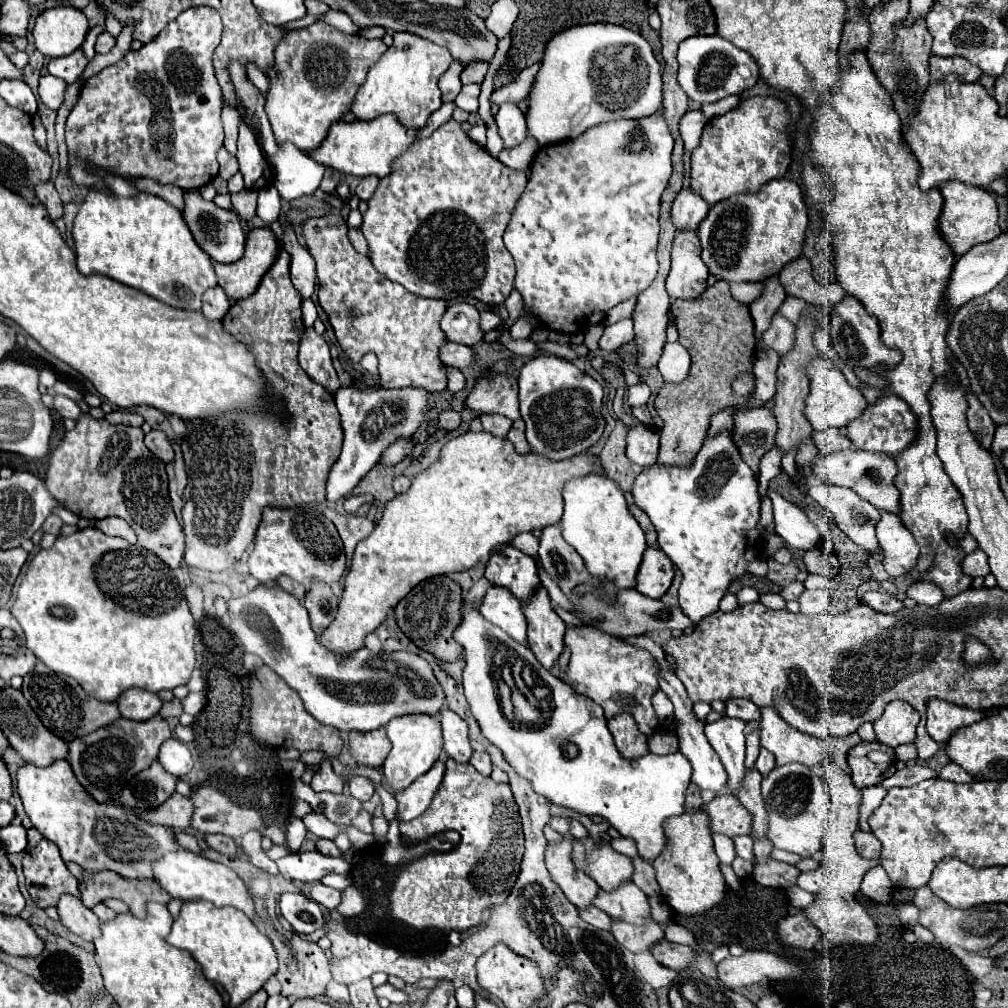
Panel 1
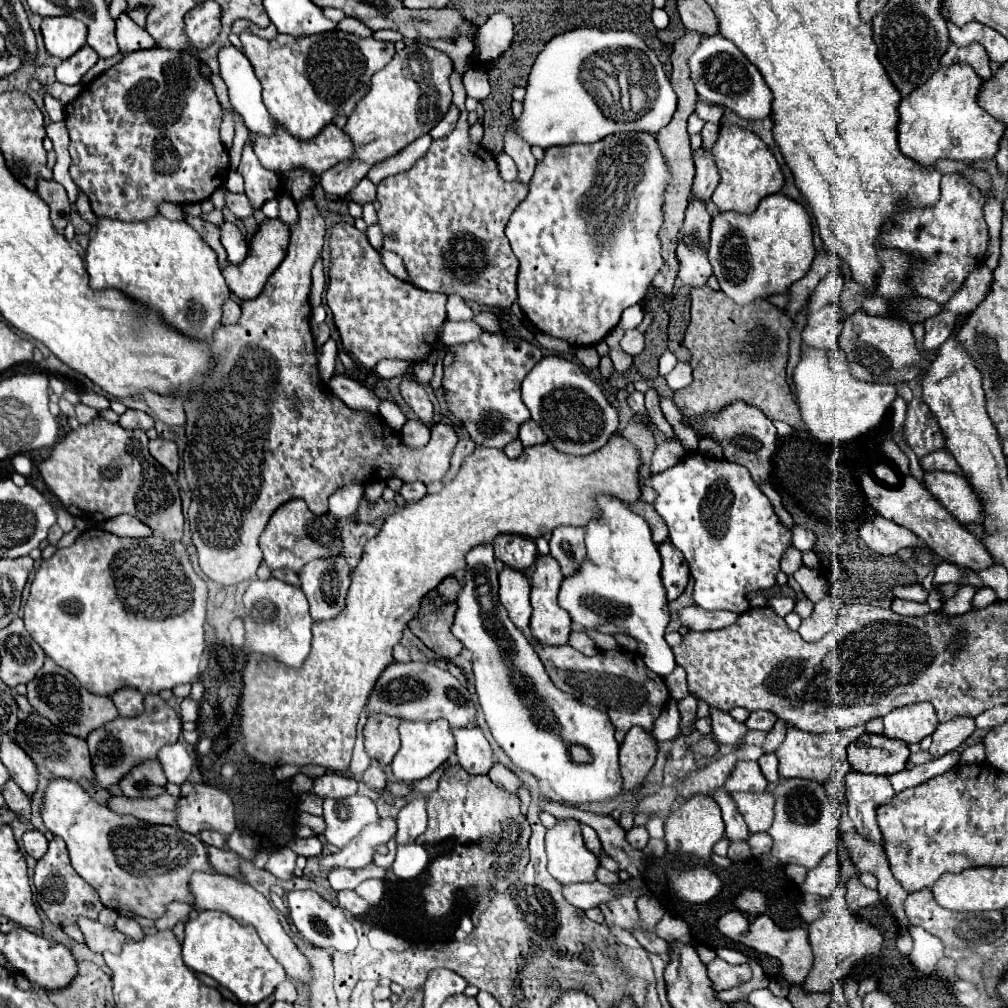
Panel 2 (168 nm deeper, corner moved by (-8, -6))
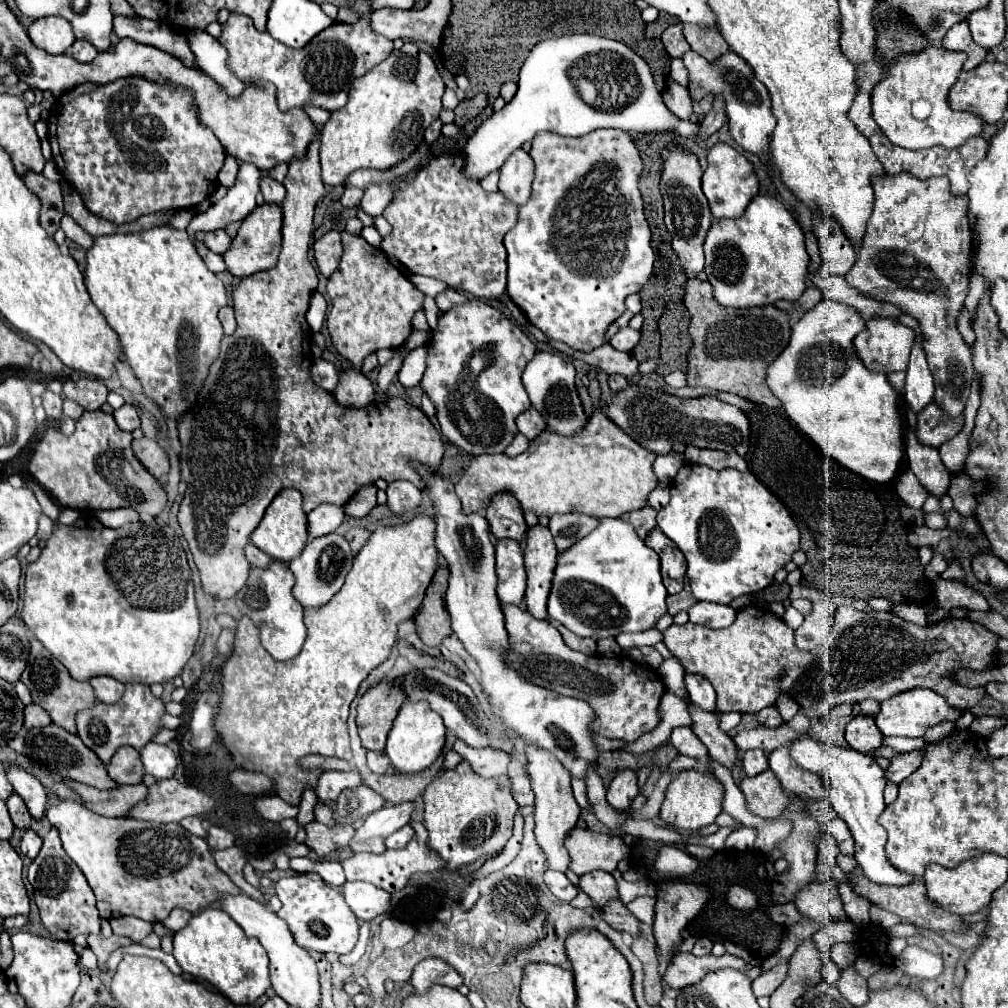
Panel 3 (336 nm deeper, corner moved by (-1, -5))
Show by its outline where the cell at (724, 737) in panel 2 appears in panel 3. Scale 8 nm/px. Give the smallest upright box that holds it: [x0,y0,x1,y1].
[685,675,717,713]

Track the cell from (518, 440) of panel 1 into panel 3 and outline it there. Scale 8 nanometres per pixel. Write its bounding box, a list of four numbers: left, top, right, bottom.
[517,407,545,439]

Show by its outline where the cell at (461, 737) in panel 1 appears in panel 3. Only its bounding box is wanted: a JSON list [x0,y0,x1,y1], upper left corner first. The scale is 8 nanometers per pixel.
[453,739,511,777]

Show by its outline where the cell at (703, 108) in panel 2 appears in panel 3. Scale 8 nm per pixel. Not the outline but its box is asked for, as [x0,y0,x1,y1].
[671,59,689,87]

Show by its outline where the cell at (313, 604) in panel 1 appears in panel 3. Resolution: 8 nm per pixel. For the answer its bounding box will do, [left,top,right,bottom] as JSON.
[289,533,353,607]

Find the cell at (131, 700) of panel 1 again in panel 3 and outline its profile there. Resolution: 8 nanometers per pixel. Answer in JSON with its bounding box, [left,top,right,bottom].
[89,677,125,703]

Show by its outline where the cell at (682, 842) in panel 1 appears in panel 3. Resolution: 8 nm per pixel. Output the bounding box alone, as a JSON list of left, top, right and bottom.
[659,769,723,831]

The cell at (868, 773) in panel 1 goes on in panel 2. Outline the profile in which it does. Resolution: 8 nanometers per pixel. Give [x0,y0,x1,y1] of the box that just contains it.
[848,734,908,776]

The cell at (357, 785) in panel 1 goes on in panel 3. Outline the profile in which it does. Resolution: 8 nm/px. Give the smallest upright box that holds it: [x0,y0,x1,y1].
[367,751,389,775]

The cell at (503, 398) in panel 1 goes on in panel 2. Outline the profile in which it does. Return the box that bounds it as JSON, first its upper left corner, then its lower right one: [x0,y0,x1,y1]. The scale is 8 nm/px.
[442,332,542,450]

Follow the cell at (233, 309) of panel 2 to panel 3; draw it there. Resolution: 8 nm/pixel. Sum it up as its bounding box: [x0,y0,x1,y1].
[219,307,235,335]

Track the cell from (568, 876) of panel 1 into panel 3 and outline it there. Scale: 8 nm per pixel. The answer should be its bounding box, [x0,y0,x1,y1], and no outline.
[525,747,581,873]

